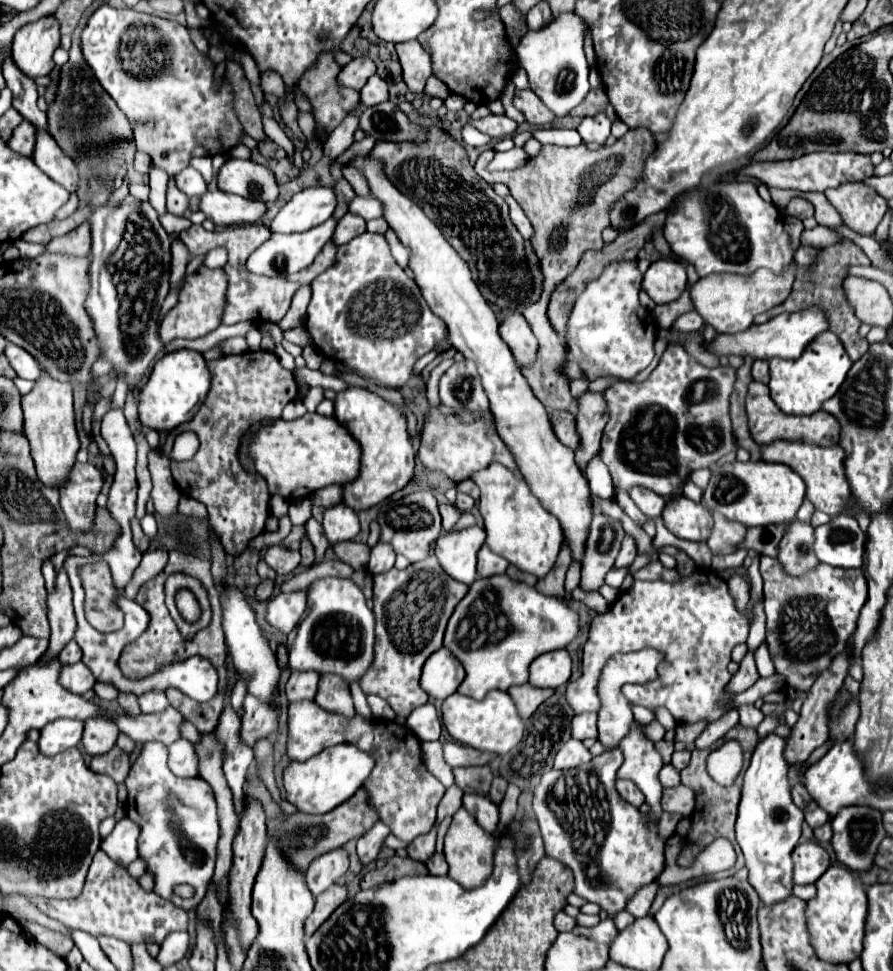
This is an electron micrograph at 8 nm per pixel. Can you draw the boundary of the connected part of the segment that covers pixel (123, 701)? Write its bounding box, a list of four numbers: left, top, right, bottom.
[118,693,141,717]

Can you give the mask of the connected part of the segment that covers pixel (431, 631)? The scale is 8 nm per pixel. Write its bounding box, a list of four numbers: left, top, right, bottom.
[360,556,468,716]

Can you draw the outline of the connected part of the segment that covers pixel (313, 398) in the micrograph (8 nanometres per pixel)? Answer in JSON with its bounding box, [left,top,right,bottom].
[304,388,324,412]

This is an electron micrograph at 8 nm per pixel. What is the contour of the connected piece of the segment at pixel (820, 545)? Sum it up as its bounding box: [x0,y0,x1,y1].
[816,514,866,568]

